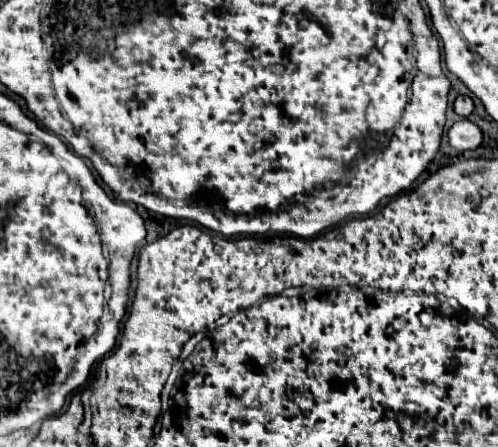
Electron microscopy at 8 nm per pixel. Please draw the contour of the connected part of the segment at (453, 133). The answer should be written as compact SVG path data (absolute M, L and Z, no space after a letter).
M462 119L462 121L458 121L450 127L448 139L450 139L450 145L458 151L472 151L472 149L480 147L482 131L476 123L472 123L468 119Z

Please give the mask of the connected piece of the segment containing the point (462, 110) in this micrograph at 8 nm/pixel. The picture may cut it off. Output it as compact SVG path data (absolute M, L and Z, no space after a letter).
M458 95L456 101L454 101L454 111L460 115L460 117L468 117L474 109L474 103L468 95Z

